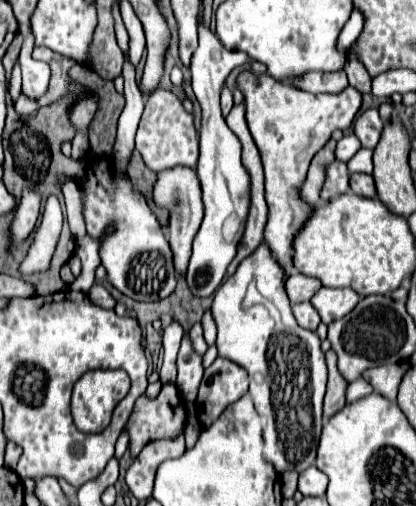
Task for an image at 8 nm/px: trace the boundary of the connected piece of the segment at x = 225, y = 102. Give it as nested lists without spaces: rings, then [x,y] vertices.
[[[223,85],[221,95],[220,95],[220,105],[222,110],[223,117],[226,117],[226,114],[230,112],[230,108],[234,105],[233,93],[231,90]]]

